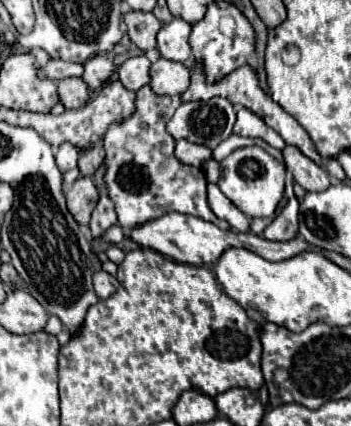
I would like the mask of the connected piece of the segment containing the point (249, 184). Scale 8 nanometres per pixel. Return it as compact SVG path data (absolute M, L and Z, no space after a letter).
M259 146L239 148L221 162L219 188L249 218L273 216L285 192L285 168Z

